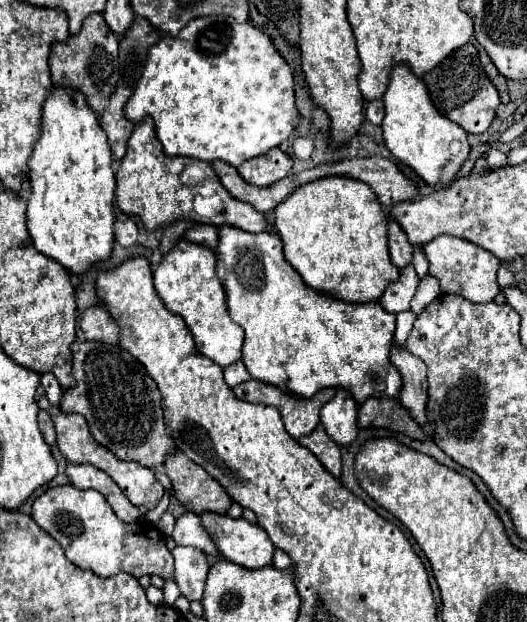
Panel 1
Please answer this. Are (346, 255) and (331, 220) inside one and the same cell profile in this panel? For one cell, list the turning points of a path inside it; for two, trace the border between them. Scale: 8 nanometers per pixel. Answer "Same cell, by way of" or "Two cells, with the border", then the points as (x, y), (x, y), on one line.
Same cell, by way of (336, 239)

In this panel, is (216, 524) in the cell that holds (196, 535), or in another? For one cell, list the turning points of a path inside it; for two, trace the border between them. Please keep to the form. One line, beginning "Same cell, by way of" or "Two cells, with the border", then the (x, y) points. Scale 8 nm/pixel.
Two cells, with the border (201, 516), (203, 527), (206, 527), (207, 533), (211, 536), (211, 539), (213, 539), (213, 541), (217, 544), (219, 551), (222, 553), (222, 558)

